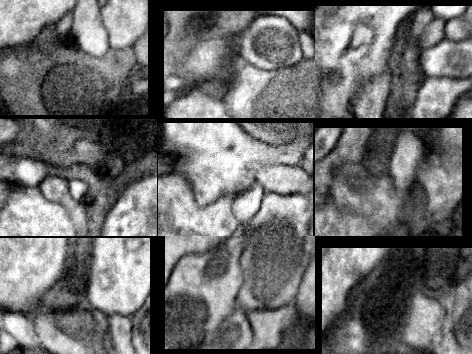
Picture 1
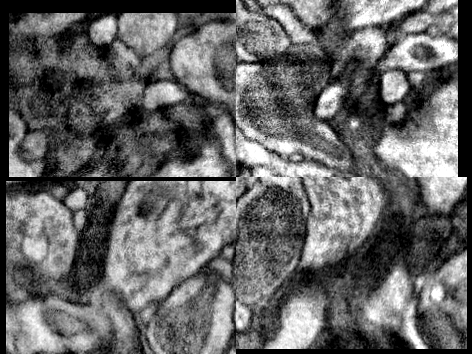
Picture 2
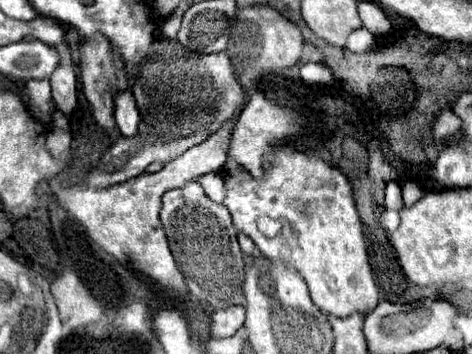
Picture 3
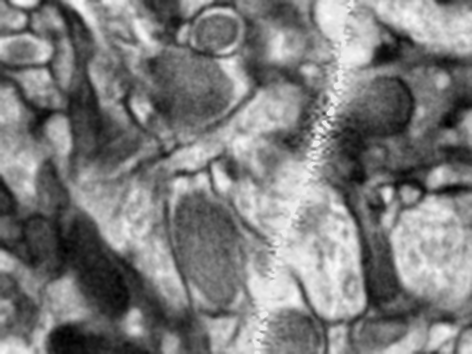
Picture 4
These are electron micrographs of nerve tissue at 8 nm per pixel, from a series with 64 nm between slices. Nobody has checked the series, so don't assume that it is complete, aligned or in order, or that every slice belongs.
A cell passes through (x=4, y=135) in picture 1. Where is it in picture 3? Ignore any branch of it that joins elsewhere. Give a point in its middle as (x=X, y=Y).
(x=445, y=124)

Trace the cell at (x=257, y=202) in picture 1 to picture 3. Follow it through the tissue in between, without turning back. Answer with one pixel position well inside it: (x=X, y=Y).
(x=212, y=184)

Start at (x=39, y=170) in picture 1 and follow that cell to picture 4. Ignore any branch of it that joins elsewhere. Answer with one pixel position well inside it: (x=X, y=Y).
(x=442, y=177)

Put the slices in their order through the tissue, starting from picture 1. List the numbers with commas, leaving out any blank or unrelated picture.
1, 4, 3, 2

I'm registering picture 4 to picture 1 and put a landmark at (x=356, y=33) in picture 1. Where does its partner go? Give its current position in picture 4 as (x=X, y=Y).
(x=125, y=26)

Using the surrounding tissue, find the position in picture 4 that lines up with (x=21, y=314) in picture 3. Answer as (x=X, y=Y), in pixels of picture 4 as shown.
(x=19, y=304)

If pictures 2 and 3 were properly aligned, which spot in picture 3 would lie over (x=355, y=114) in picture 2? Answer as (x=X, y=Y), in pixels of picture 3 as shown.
(x=99, y=123)

